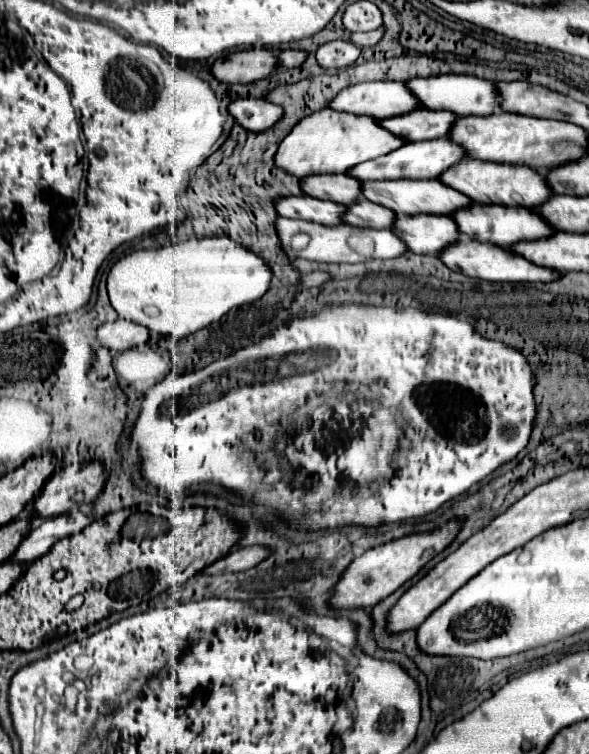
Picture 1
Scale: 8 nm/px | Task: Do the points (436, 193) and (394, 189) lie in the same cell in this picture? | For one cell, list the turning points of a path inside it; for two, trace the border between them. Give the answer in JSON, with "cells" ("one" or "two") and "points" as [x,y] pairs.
{"cells":"one","points":[[415,192]]}

